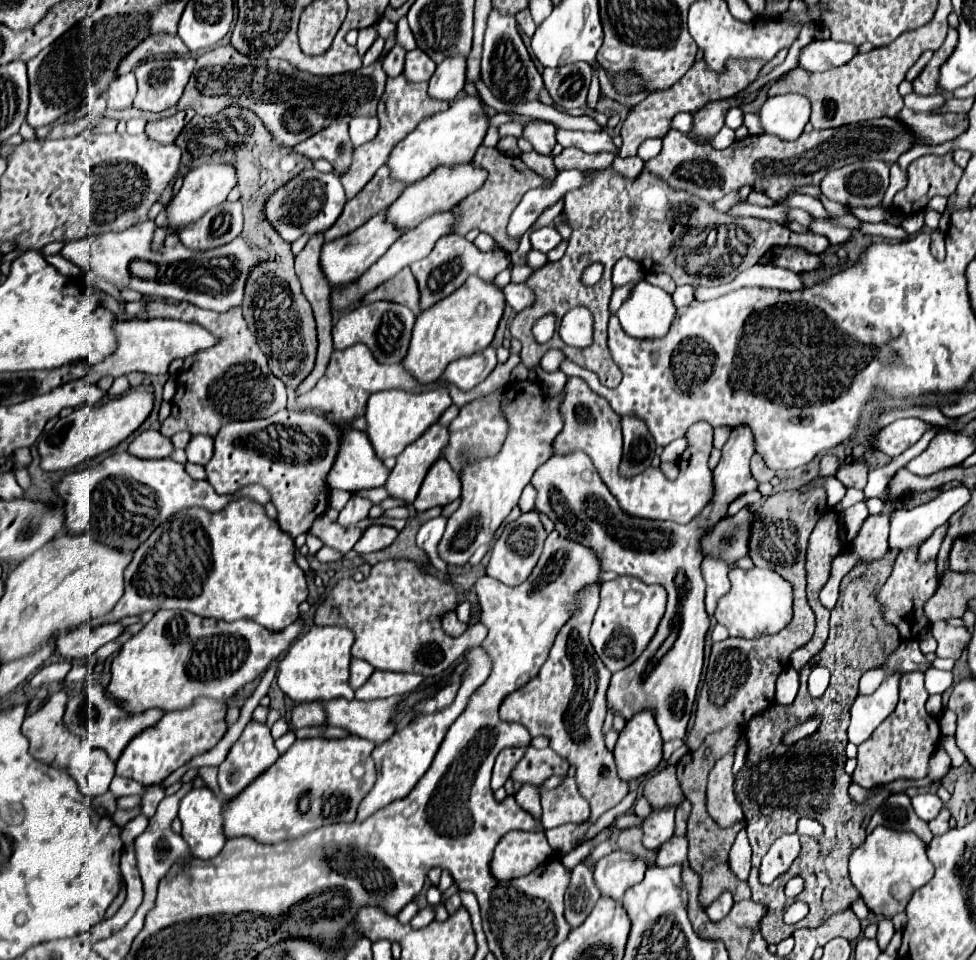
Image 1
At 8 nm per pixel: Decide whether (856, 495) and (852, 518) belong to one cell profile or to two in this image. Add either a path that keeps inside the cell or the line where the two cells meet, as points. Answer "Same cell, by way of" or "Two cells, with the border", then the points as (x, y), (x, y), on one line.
Two cells, with the border (840, 516), (843, 512), (845, 512), (845, 510), (847, 510), (847, 508), (854, 506), (855, 504), (857, 504), (857, 502), (863, 502), (864, 499)

